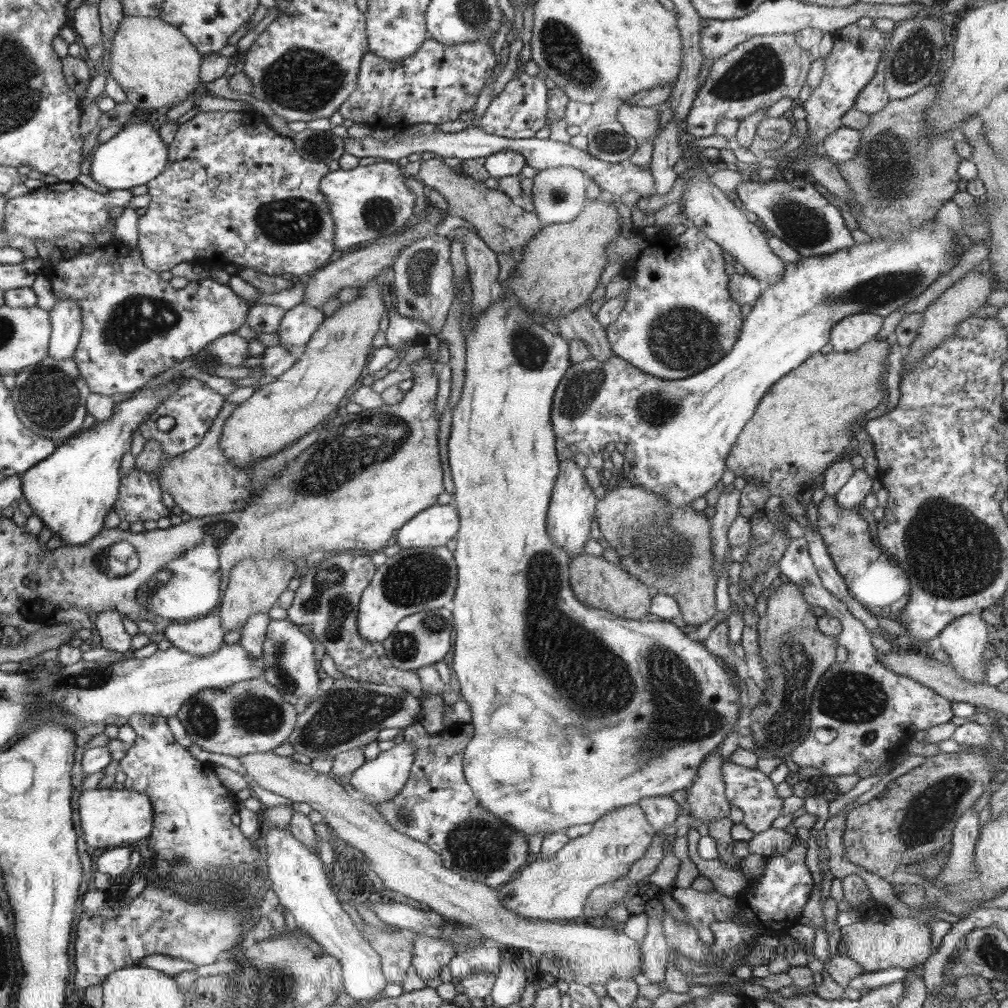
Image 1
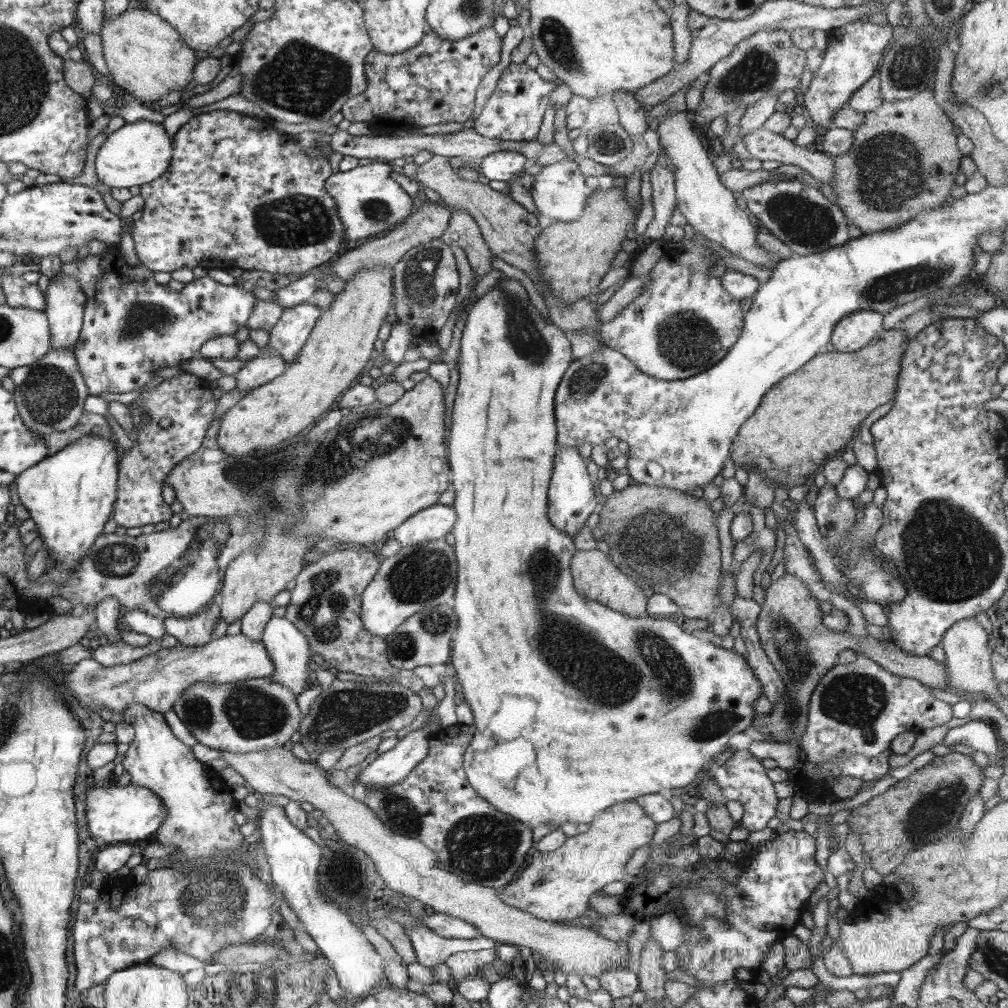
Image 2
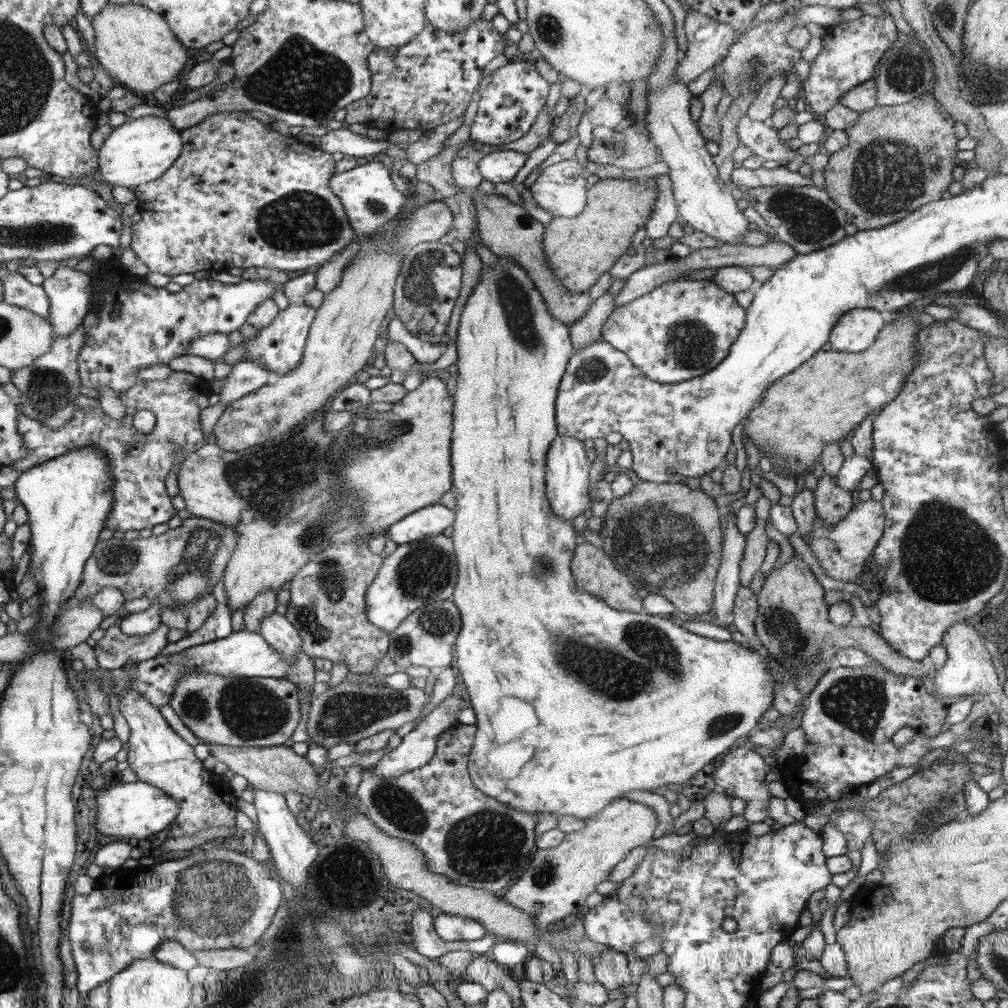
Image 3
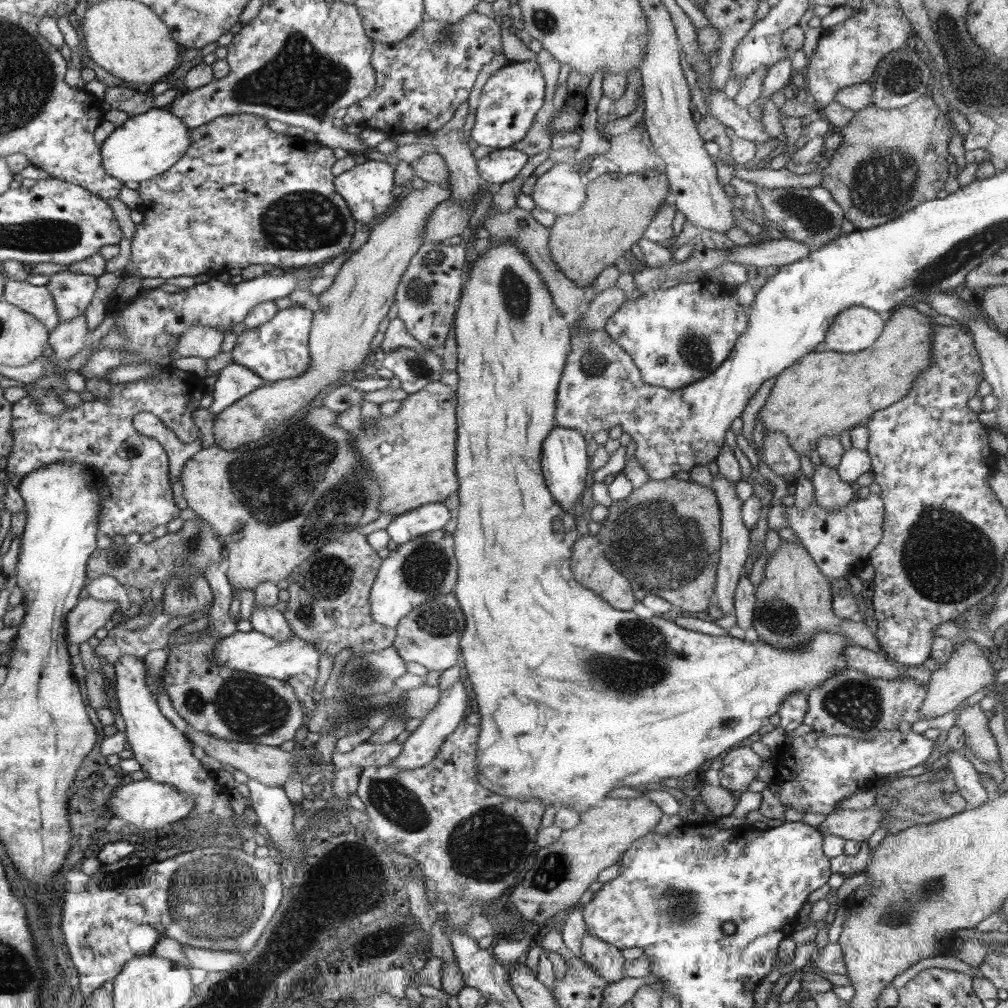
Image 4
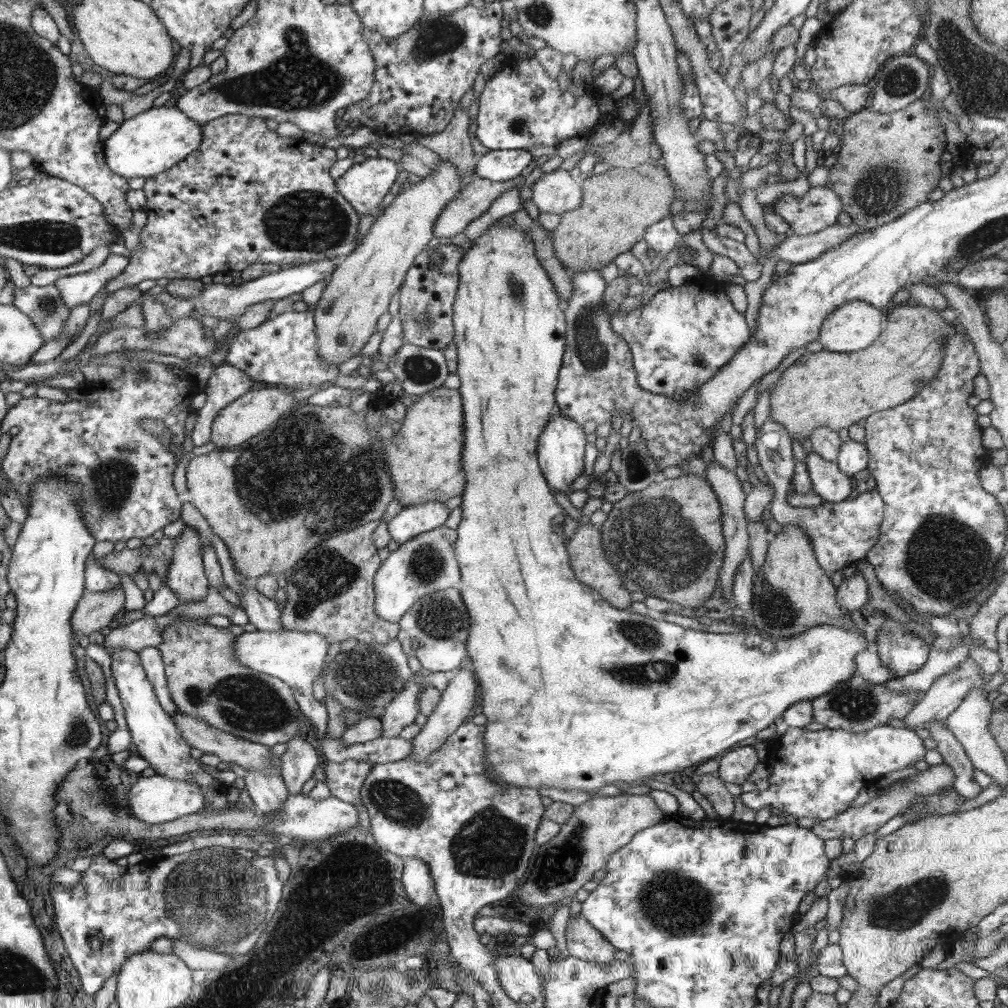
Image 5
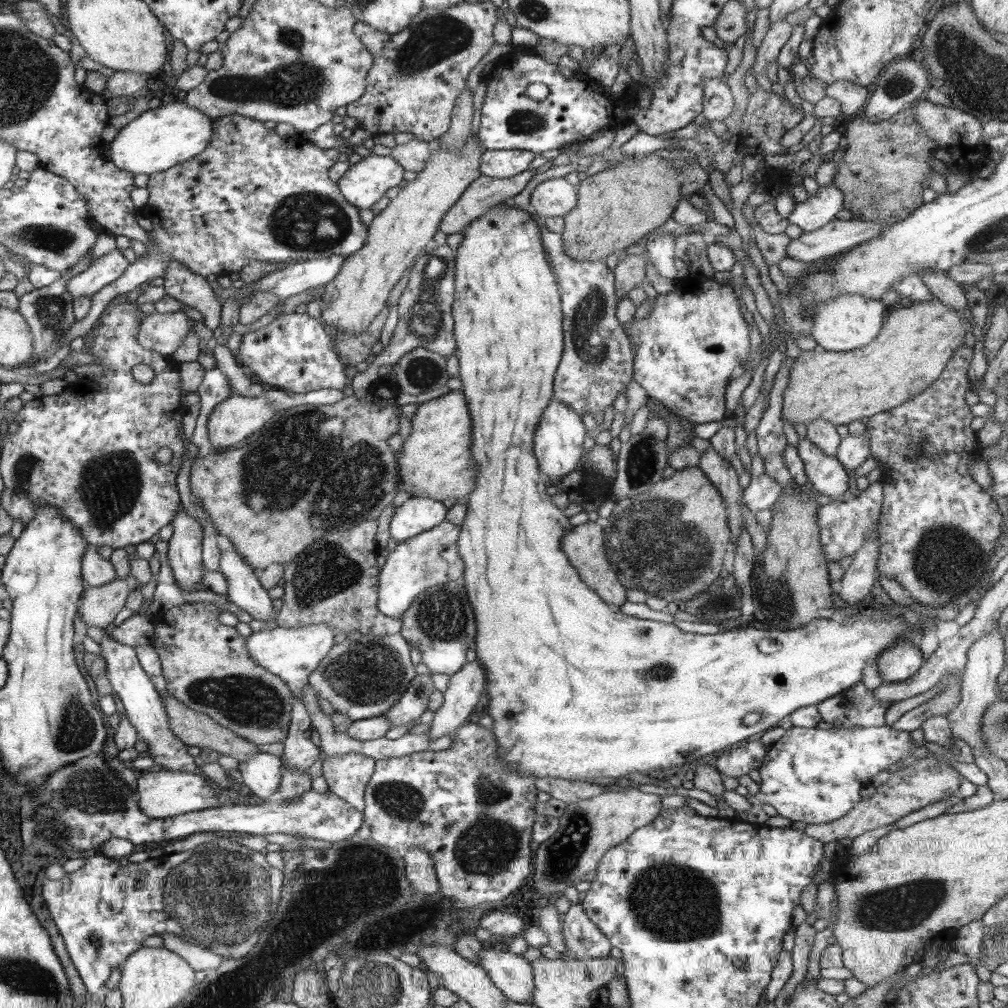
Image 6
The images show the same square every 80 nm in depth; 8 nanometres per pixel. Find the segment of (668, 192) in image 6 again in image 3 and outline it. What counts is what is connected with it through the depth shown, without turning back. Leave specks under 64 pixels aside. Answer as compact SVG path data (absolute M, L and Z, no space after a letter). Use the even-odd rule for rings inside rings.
M628 174L623 180L599 180L588 188L587 205L576 218L553 217L545 226L542 249L549 269L566 290L578 294L587 292L626 254L634 233L650 218L658 192L656 179Z

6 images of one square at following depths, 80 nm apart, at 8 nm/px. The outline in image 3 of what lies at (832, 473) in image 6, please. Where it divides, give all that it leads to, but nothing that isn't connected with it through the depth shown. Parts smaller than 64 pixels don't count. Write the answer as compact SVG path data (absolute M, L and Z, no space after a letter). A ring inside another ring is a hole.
M824 473L813 495L817 518L823 524L836 524L853 509L851 491L840 488L835 476Z

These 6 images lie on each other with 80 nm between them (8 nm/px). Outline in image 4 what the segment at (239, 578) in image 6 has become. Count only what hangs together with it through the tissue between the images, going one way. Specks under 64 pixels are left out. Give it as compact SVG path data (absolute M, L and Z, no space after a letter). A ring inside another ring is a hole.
M254 600L250 622L253 630L260 631L262 634L280 642L295 636L282 612L279 612L275 606L260 607L260 605L256 605L256 600Z

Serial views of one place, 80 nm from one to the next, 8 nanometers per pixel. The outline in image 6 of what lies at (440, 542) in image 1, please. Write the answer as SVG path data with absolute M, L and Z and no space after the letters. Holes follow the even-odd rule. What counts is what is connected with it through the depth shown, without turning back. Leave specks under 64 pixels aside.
M410 497L390 520L389 530L396 542L408 541L417 534L424 533L441 524L446 519L449 508L437 499Z

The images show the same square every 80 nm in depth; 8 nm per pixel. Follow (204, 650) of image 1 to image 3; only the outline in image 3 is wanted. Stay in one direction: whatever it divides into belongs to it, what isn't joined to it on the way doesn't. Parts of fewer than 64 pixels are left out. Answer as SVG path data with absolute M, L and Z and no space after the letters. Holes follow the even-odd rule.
M208 593L192 605L176 606L174 609L172 606L164 606L164 609L161 609L161 622L168 629L188 631L188 634L192 634L206 623L208 617L216 611L216 607L217 599Z

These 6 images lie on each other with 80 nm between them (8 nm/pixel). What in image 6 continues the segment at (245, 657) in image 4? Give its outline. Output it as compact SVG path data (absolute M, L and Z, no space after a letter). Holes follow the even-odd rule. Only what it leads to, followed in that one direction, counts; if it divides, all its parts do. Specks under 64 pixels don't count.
M312 625L298 629L277 627L272 630L254 632L248 636L246 643L254 661L270 673L278 675L289 686L291 692L302 700L302 690L309 684L310 674L317 670L317 667L333 649L336 634L338 631L335 626L330 625Z

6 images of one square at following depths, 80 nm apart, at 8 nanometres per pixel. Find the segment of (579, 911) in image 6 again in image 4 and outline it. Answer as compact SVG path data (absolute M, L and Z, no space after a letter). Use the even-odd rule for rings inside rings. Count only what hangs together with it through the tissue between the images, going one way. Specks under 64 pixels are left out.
M587 929L581 948L585 961L606 980L607 984L614 984L625 977L625 959L619 948L596 938L587 932Z

